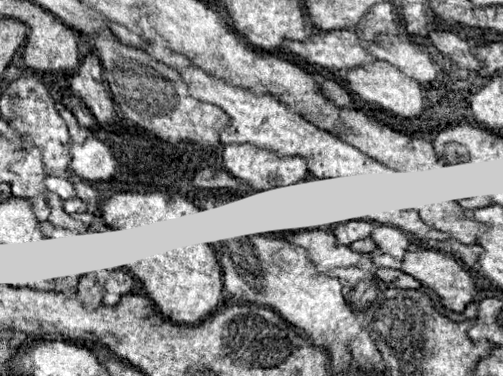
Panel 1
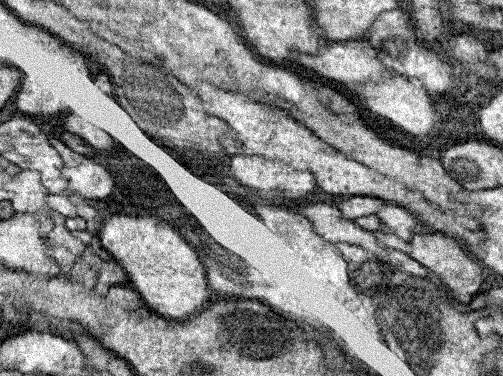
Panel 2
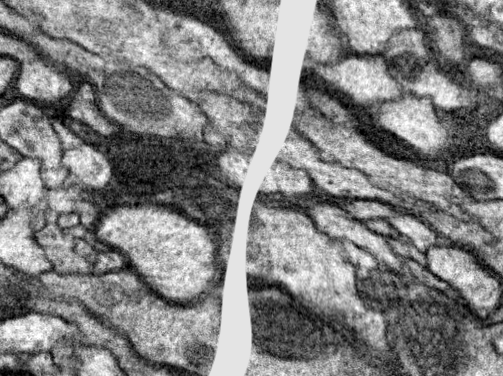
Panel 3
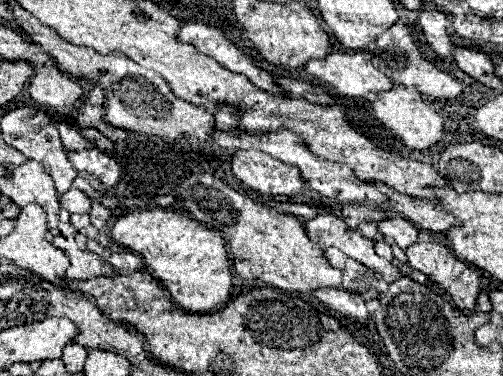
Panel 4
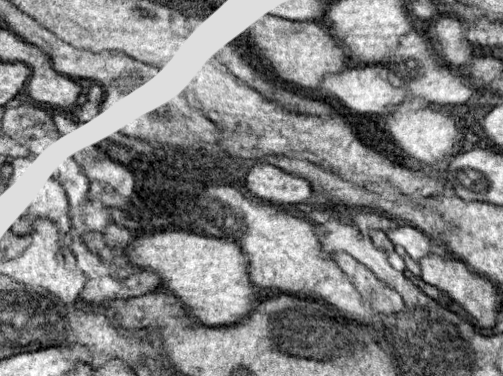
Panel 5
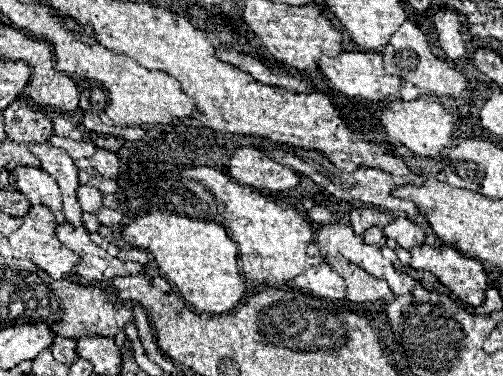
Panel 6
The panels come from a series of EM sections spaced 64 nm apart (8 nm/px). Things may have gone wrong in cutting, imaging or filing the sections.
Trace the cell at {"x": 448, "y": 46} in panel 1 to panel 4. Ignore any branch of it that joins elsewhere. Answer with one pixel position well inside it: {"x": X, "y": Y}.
{"x": 478, "y": 65}

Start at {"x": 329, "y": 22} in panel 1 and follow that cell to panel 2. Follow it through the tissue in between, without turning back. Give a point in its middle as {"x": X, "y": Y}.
{"x": 346, "y": 6}

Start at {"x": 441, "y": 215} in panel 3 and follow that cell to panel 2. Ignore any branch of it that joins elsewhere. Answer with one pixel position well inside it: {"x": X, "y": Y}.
{"x": 465, "y": 229}

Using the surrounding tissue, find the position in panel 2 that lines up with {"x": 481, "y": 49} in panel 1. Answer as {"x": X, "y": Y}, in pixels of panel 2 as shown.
{"x": 491, "y": 54}

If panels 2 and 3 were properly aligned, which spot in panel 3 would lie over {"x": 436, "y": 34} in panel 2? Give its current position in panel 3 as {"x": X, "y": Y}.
{"x": 448, "y": 57}

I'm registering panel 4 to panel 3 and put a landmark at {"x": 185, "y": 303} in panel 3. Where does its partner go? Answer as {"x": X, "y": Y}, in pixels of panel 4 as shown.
{"x": 199, "y": 309}

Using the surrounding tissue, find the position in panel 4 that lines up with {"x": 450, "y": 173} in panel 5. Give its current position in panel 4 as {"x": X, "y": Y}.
{"x": 443, "y": 164}

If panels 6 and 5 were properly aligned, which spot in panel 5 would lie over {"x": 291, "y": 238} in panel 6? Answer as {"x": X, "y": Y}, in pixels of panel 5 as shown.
{"x": 300, "y": 242}

